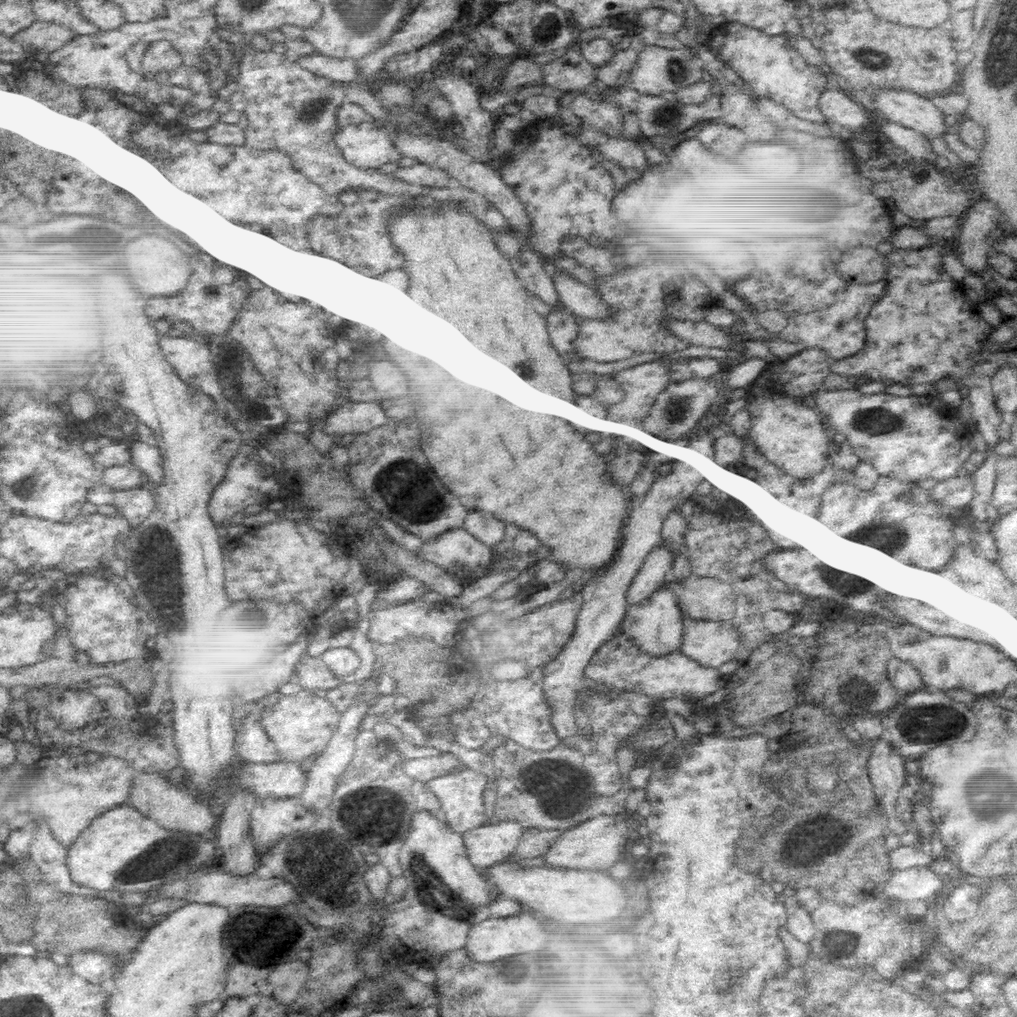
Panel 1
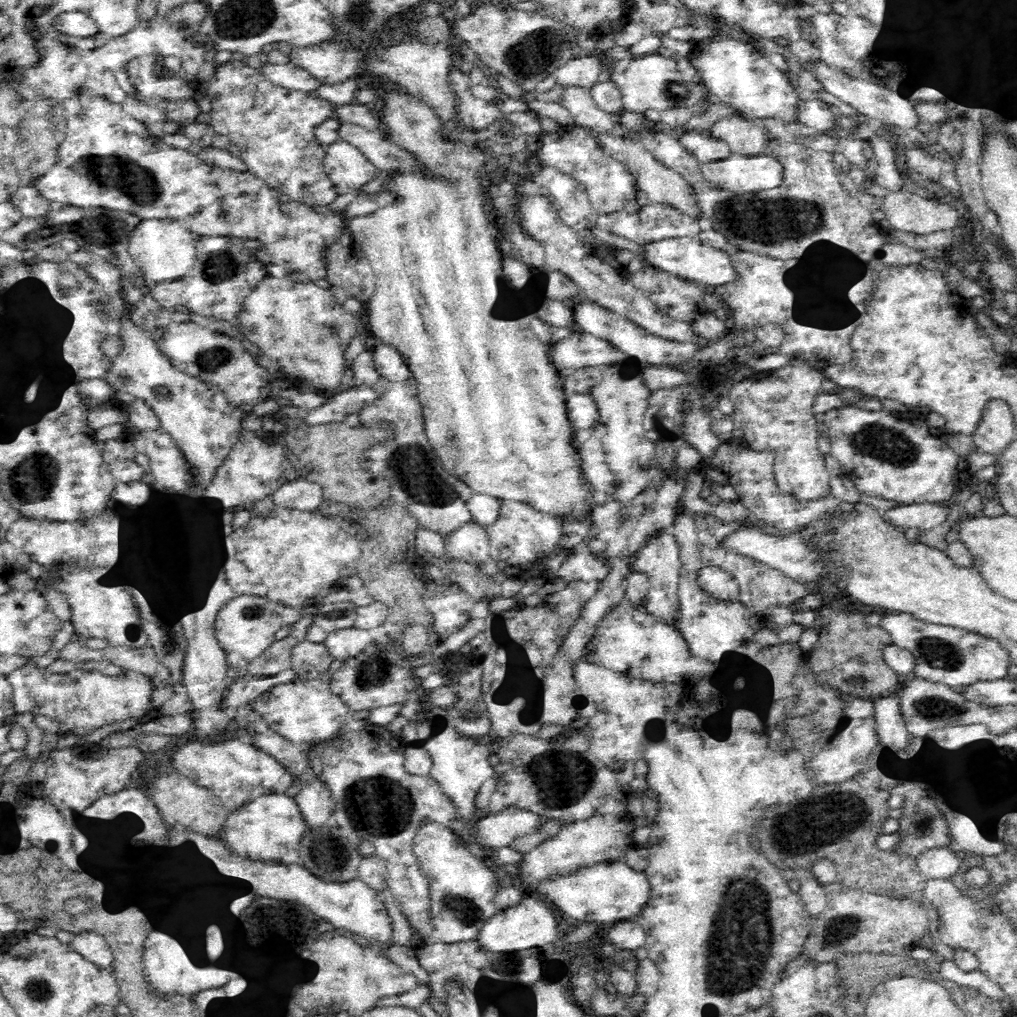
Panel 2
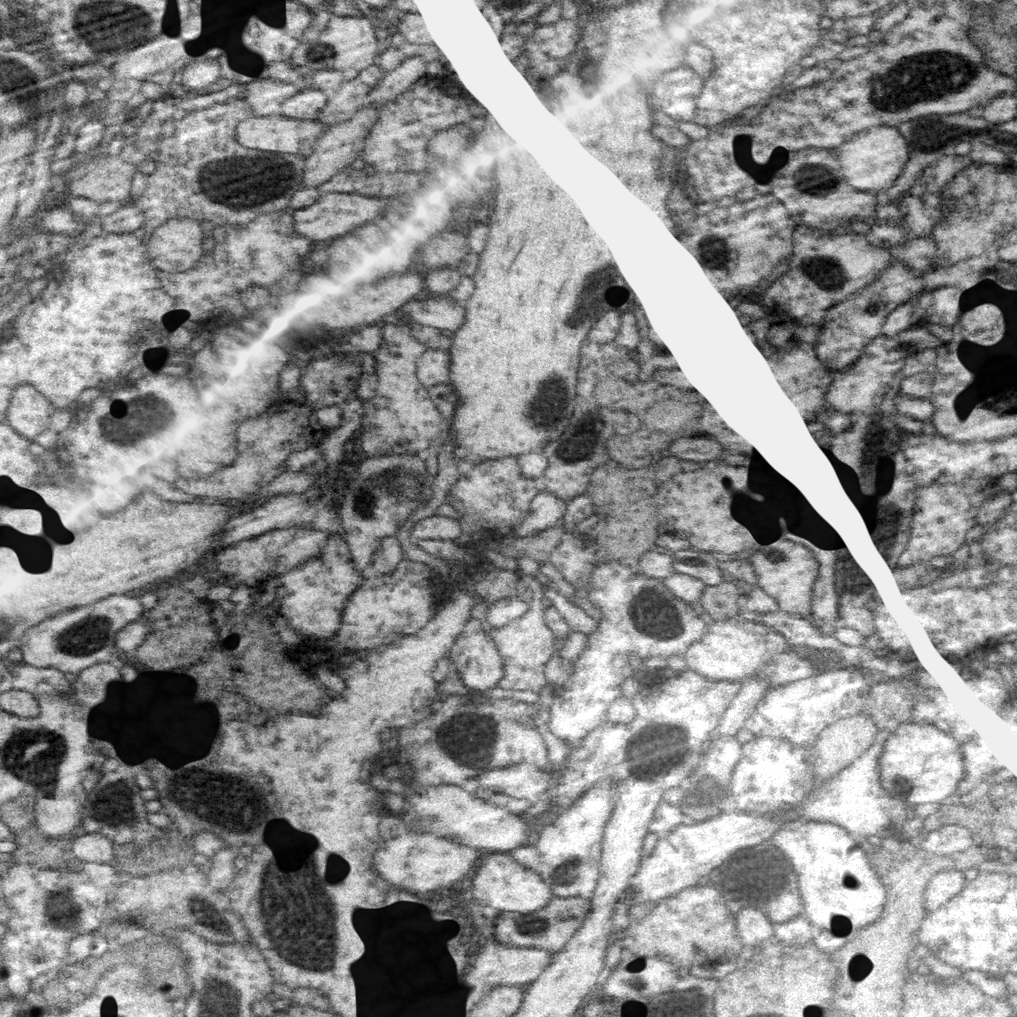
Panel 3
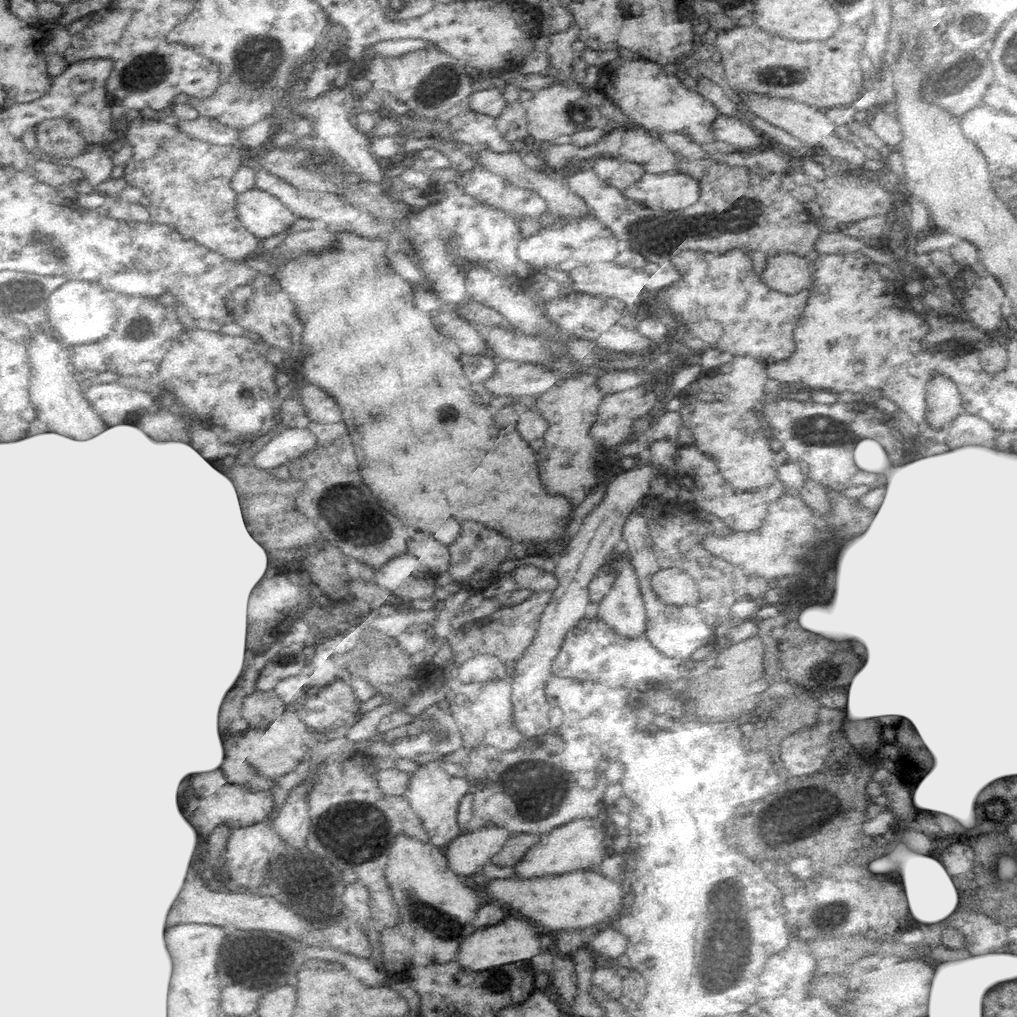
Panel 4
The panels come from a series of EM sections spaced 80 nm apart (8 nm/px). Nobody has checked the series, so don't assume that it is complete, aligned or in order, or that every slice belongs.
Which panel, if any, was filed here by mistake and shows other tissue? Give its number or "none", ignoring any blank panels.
none

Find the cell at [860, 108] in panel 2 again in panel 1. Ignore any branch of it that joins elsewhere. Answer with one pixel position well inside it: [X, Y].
[917, 113]

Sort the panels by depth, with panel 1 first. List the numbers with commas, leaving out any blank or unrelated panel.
1, 4, 2, 3

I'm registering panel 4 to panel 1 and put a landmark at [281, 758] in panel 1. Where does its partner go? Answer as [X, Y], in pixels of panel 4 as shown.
[259, 777]

